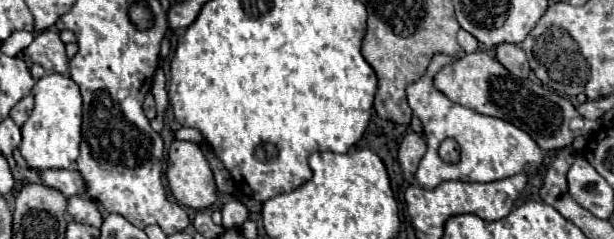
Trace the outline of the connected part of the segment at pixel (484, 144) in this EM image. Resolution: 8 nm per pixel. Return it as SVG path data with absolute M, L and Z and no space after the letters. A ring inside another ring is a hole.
M436 54L426 70L426 74L422 78L418 78L416 82L412 82L406 88L406 96L408 96L408 104L414 112L414 116L420 118L422 126L424 126L424 138L428 144L428 152L424 154L424 158L418 164L418 170L414 174L416 182L426 188L432 190L436 186L440 186L446 180L462 180L462 182L494 182L494 180L502 180L508 176L514 176L518 172L532 172L542 164L542 150L538 148L538 144L520 128L516 128L514 124L500 120L500 118L492 118L492 116L484 116L478 114L466 106L458 106L456 102L450 102L442 92L434 90L432 78L434 74L450 64L454 58L446 56L446 54ZM444 138L454 138L460 144L460 162L458 164L446 164L440 156L438 156L438 146Z

